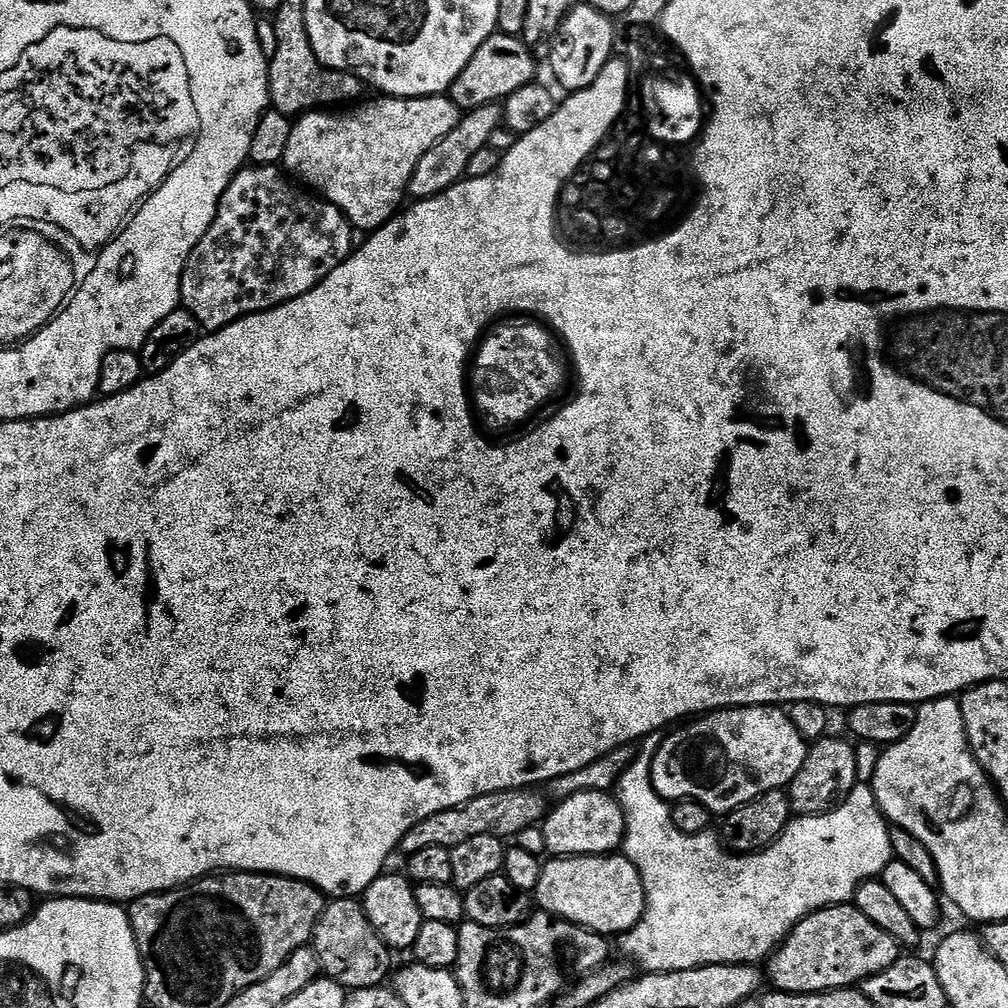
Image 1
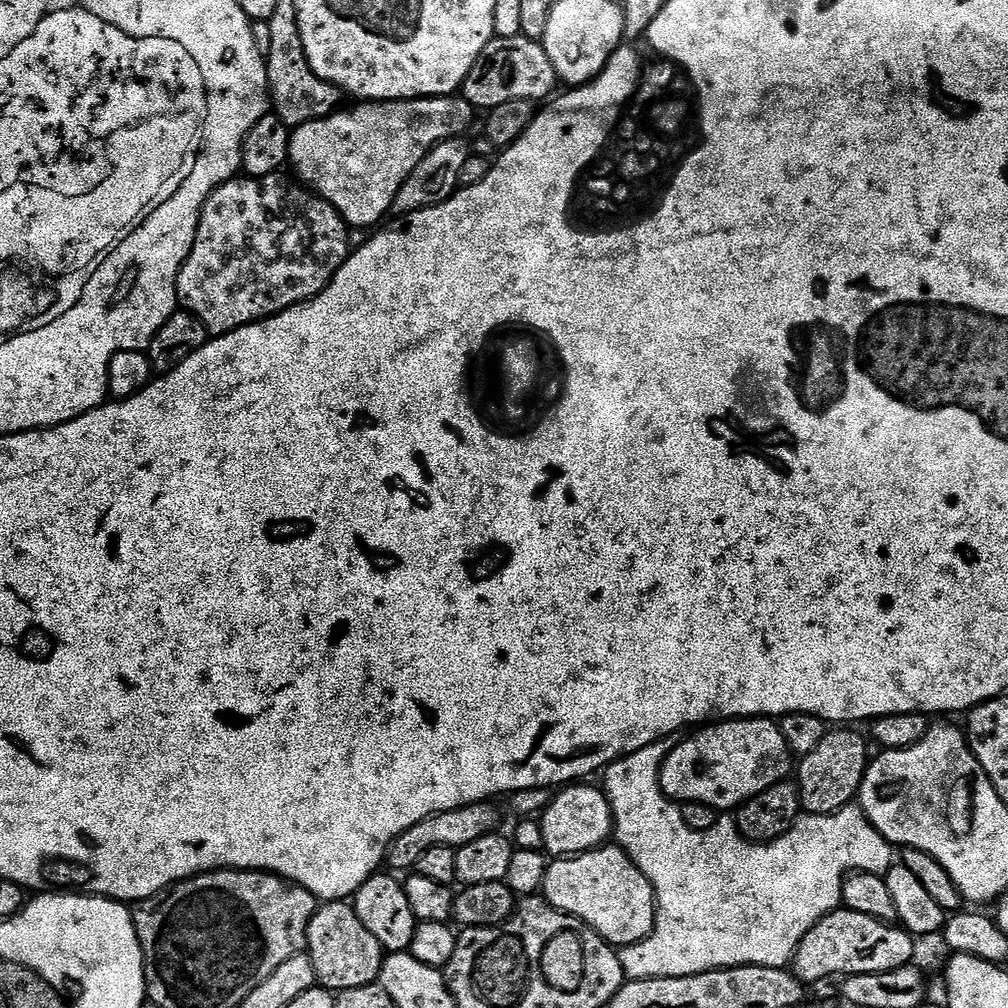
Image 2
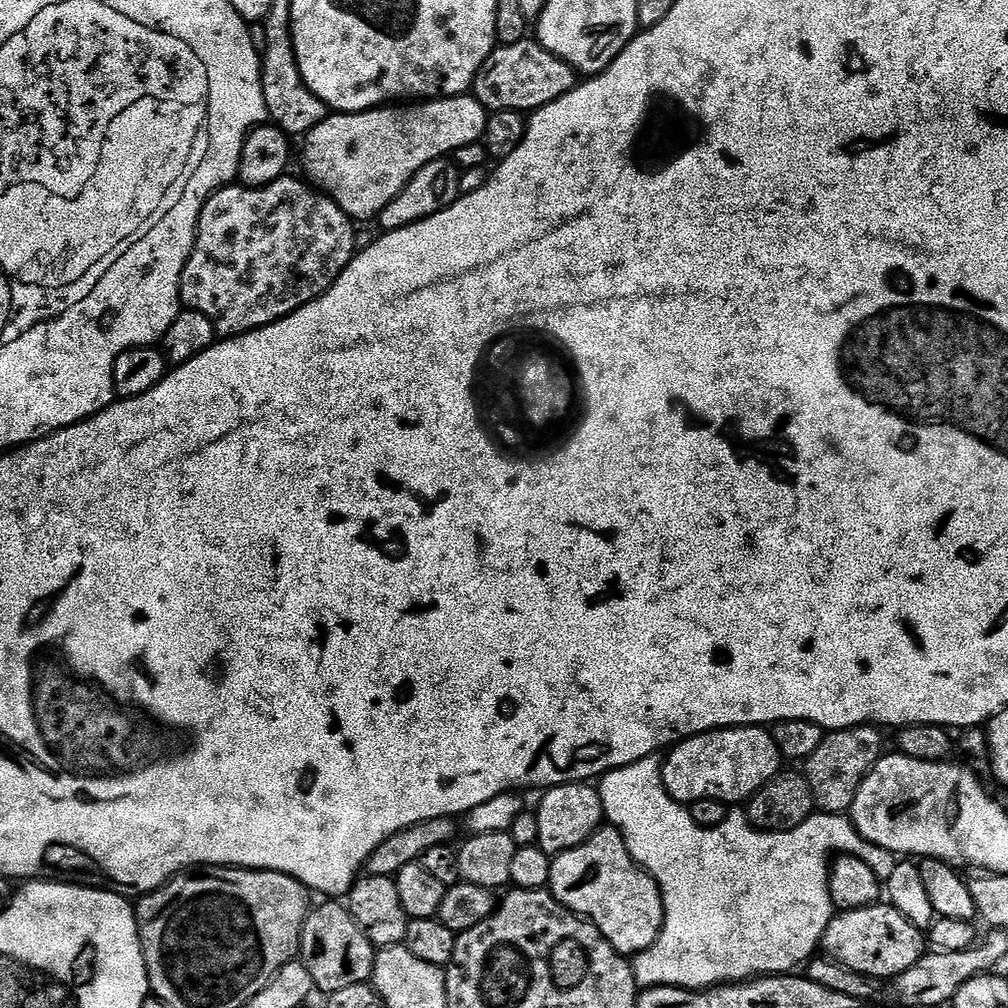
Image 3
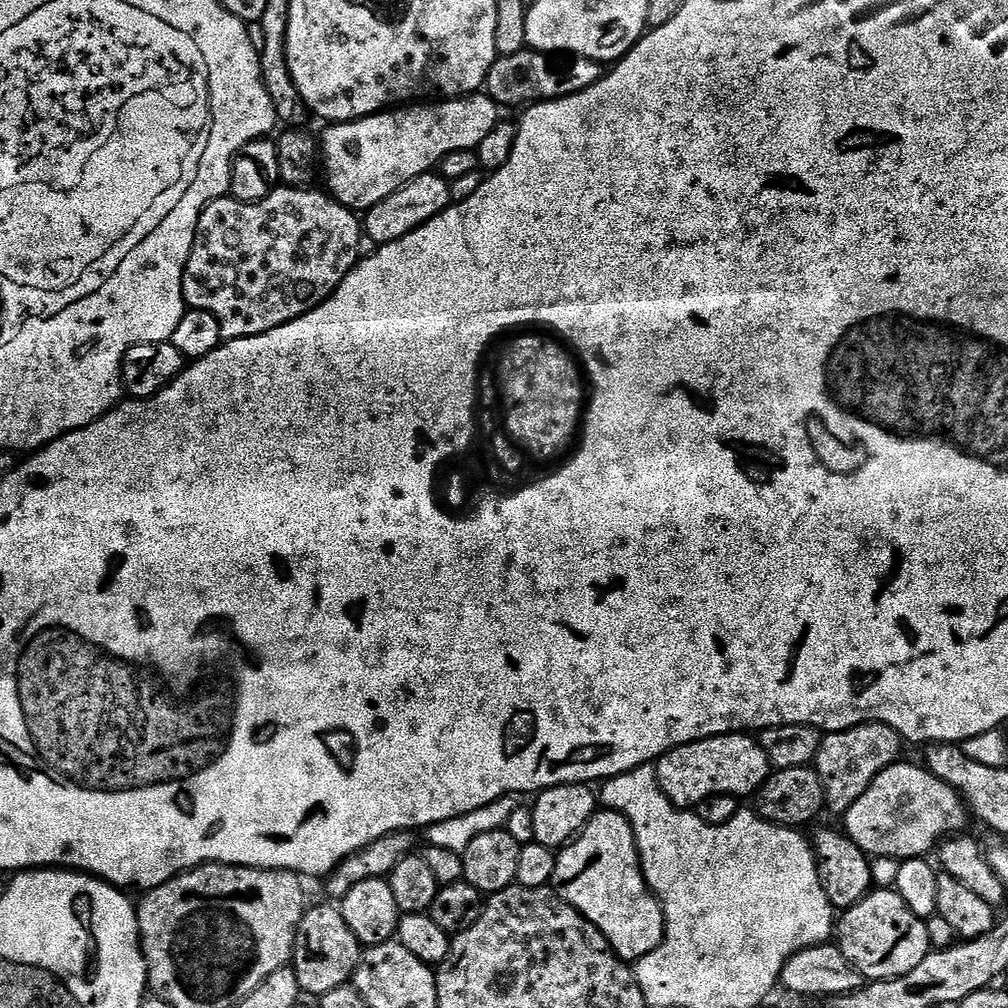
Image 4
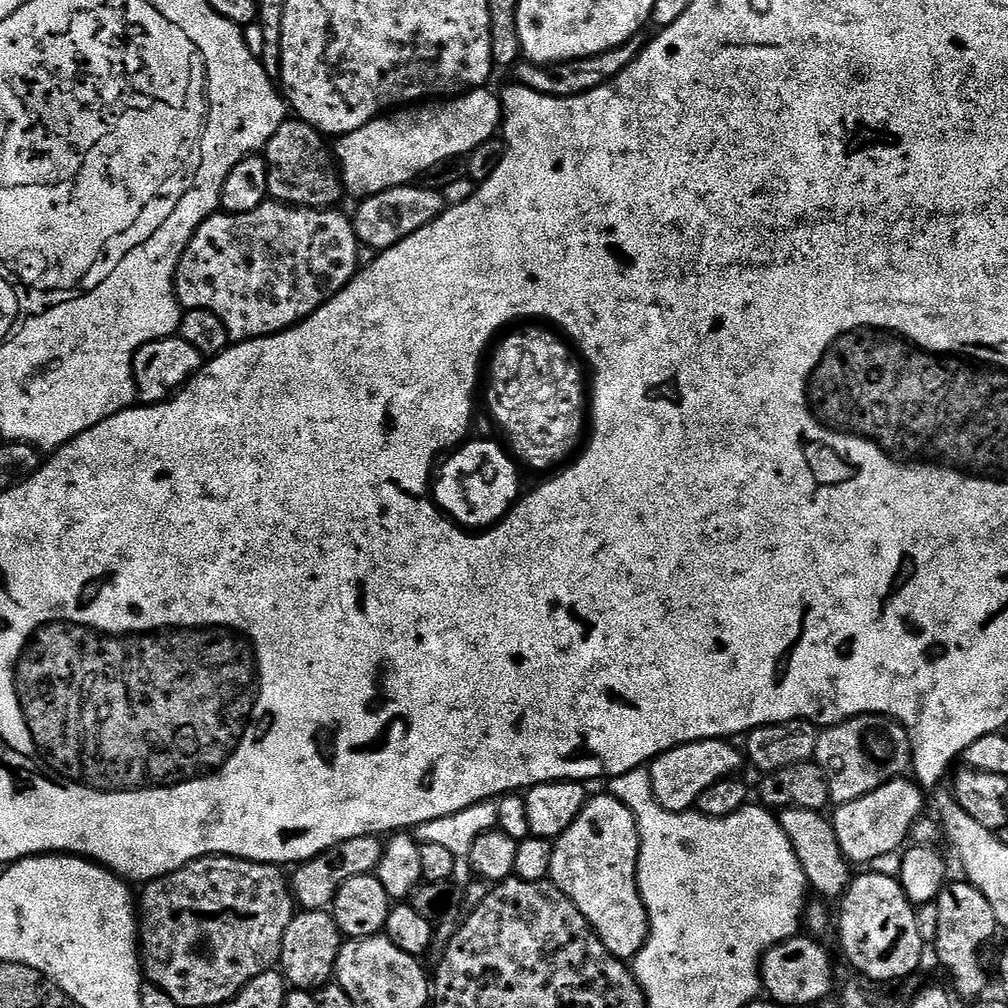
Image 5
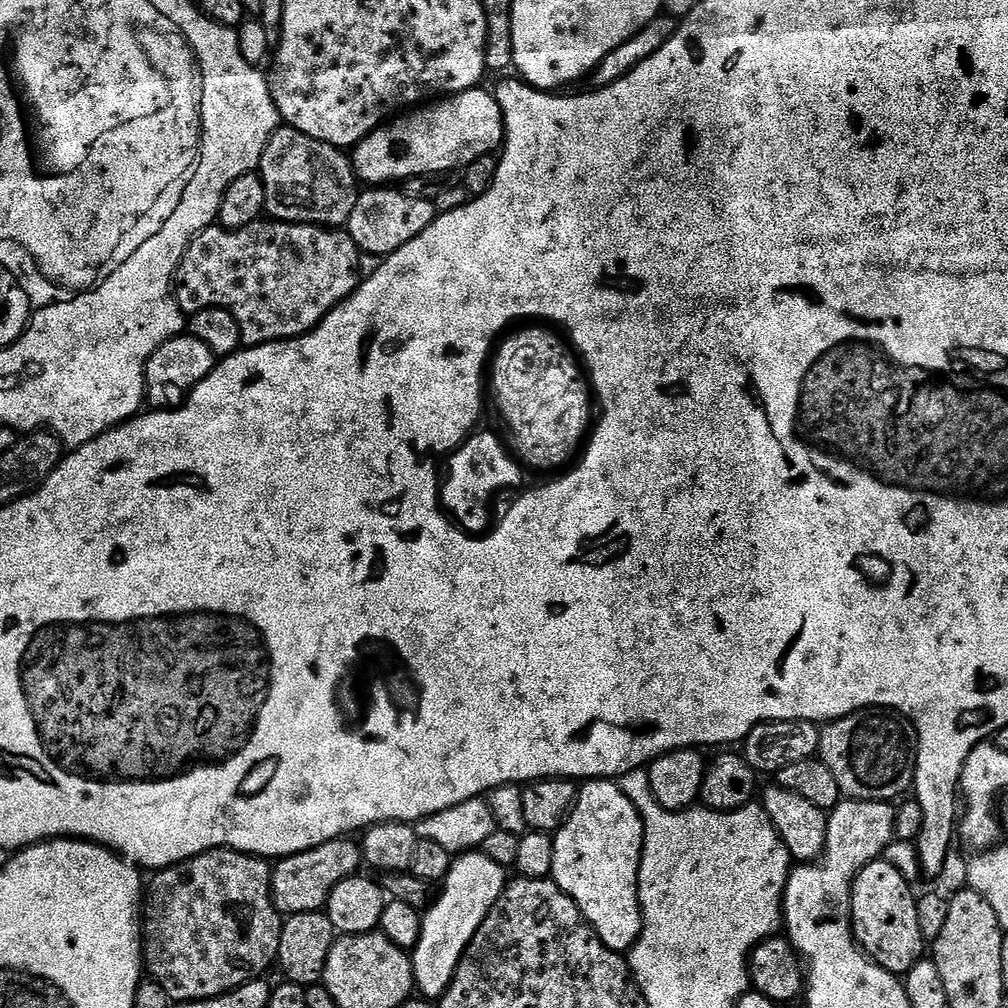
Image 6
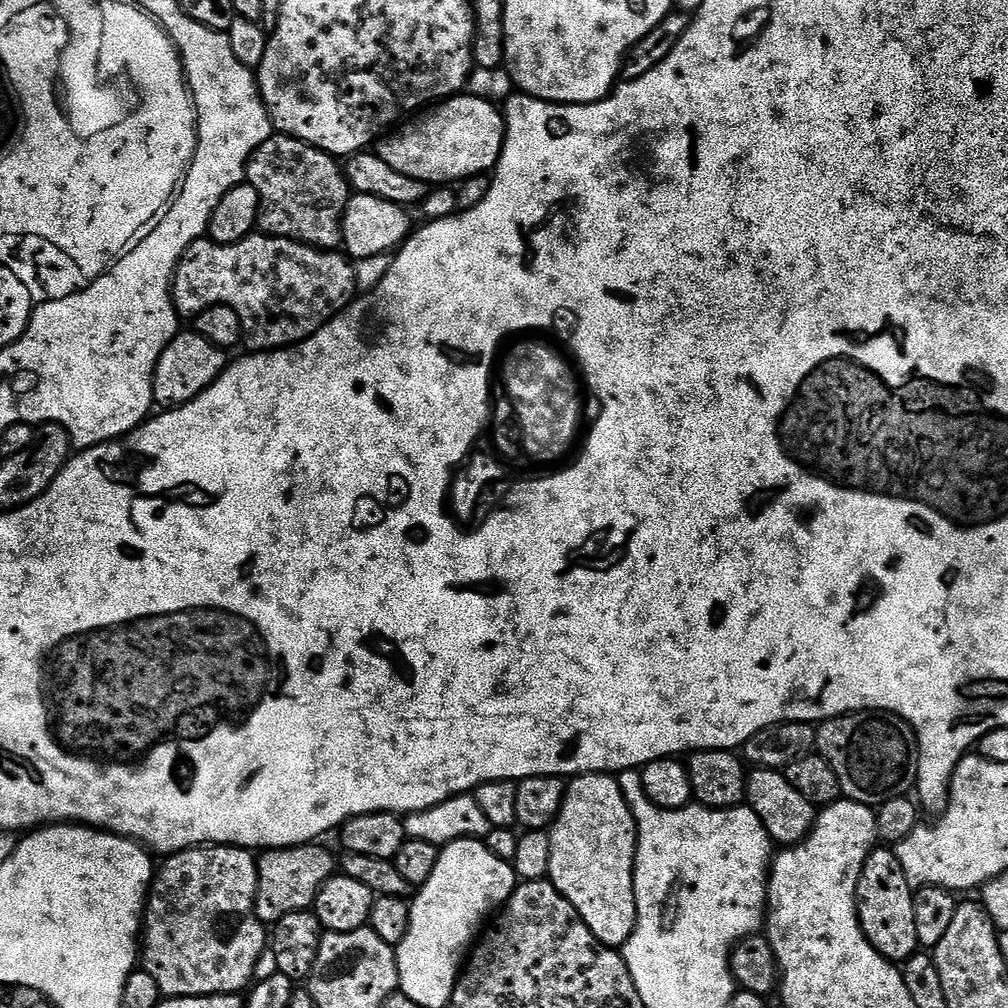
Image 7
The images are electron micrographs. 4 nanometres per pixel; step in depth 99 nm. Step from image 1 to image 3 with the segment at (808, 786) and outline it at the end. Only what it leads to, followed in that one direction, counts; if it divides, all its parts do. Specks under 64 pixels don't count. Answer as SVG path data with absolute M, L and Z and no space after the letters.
M860 724L856 728L838 728L825 735L822 746L814 750L814 754L806 761L806 775L810 782L810 790L814 790L816 807L824 814L844 814L851 809L854 798L868 777L874 765L880 761L884 740L880 737L881 729L872 724Z

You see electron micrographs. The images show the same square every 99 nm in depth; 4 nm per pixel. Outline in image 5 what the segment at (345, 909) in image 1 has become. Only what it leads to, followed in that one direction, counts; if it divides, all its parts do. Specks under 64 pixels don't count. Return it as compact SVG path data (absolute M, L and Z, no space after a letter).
M297 911L293 915L290 926L286 926L286 934L282 934L278 970L293 989L321 988L323 984L333 979L341 943L342 937L331 911Z

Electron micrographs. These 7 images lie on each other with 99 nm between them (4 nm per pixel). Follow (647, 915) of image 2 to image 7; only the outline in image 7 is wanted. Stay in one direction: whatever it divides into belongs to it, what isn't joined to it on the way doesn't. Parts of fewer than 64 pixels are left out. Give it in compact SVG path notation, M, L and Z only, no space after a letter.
M585 772L582 776L573 776L567 781L564 789L564 805L560 808L560 813L556 816L556 821L550 829L552 841L550 842L550 870L548 876L552 885L572 903L574 910L590 926L590 930L599 938L607 948L623 949L624 944L630 938L630 934L636 925L636 891L634 890L634 874L636 873L636 823L634 814L626 802L626 798L620 789L620 781L615 775L607 772Z

